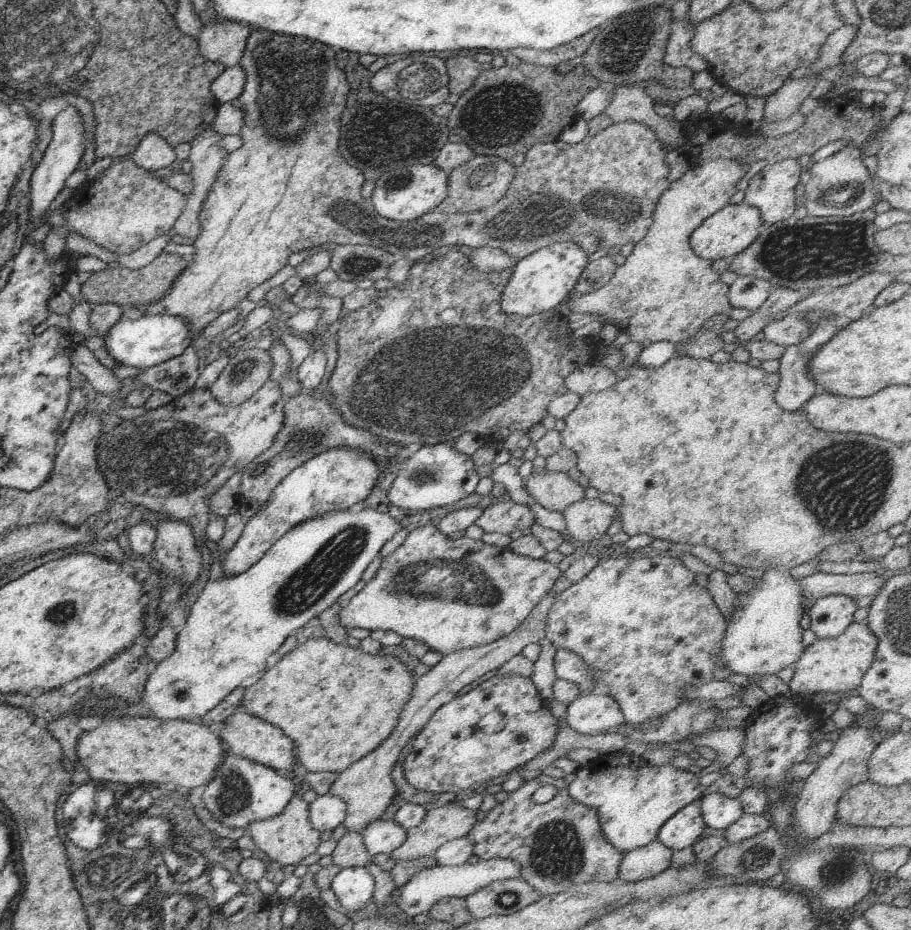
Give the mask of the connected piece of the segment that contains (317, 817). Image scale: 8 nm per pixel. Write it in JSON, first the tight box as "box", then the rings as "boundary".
{"box":[308,793,346,833],"boundary":[[[332,793],[319,795],[314,802],[310,802],[308,818],[312,826],[321,833],[325,830],[335,830],[346,818],[346,804]]]}

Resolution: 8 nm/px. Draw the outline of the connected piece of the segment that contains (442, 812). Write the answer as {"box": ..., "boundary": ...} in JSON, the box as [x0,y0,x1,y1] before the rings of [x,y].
{"box":[390,802,483,861],"boundary":[[[450,802],[438,808],[426,811],[424,820],[407,830],[406,842],[391,852],[390,856],[398,861],[410,861],[429,856],[434,856],[446,842],[456,840],[460,837],[468,836],[468,832],[472,832],[472,828],[478,824],[483,810],[472,810],[460,805],[460,802]]]}

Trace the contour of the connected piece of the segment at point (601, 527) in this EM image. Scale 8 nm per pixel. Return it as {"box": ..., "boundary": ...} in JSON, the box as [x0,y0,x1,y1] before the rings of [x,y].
{"box":[563,498,619,544],"boundary":[[[613,498],[584,499],[563,510],[566,536],[575,544],[600,540],[618,520],[619,506]]]}

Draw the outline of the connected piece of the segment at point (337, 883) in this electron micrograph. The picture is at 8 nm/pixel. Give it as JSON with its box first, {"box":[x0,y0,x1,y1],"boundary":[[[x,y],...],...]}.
{"box":[330,867,375,912],"boundary":[[[364,867],[343,868],[332,880],[330,888],[343,911],[358,912],[374,901],[375,880]]]}

